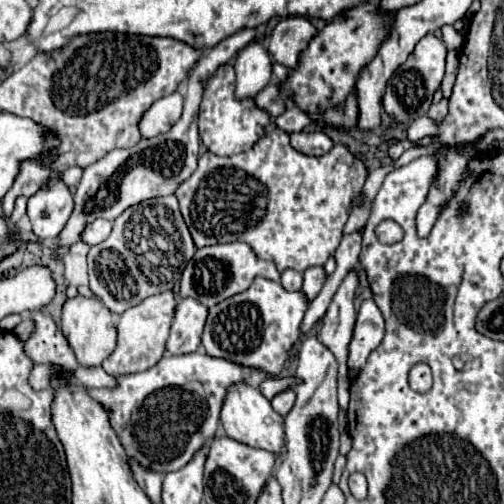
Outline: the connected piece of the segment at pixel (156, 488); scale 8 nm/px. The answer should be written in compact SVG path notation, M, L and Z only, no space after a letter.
M127 457L129 465L131 465L131 471L137 479L137 483L141 485L141 489L145 491L145 495L153 501L153 503L159 503L161 501L161 483L163 483L163 473L157 473L157 471L151 471L143 465L139 465L133 457Z

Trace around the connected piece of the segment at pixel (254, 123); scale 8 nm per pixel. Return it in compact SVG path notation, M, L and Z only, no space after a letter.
M231 63L217 67L217 71L207 79L199 109L199 139L201 143L215 155L235 155L241 151L249 151L261 137L269 135L277 129L273 117L257 107L255 99L237 99L235 97L235 69Z

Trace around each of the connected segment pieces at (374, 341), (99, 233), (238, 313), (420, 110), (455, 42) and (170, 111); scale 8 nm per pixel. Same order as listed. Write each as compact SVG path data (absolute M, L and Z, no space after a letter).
M373 299L363 301L357 313L353 341L349 345L349 361L347 361L349 375L353 375L365 365L369 353L379 347L383 335L385 335L385 321L379 307L375 305Z
M97 219L85 227L85 231L81 233L81 241L87 243L89 247L93 247L93 245L105 241L109 237L109 233L111 233L111 221Z
M257 277L251 287L209 309L203 331L203 347L213 357L233 359L247 367L257 367L271 375L279 375L289 349L299 341L299 325L309 309L309 299L303 291L287 291L281 283Z
M425 35L417 45L415 51L409 55L409 59L393 73L393 77L389 79L387 87L385 87L385 95L383 95L383 107L385 113L389 117L393 117L397 123L409 125L411 121L427 115L427 109L431 105L433 93L439 89L441 79L445 75L445 55L447 49L443 45L441 39L437 39L435 35Z
M445 25L441 31L443 31L443 41L447 43L449 49L461 49L463 37L453 29L453 25Z
M177 91L155 101L139 121L141 135L145 139L151 139L169 131L173 123L181 117L181 109L183 109L183 97Z

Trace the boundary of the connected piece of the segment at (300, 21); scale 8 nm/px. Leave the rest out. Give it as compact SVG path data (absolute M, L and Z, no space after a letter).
M285 17L271 33L269 53L277 63L289 69L297 69L301 53L315 35L317 29L307 17Z

